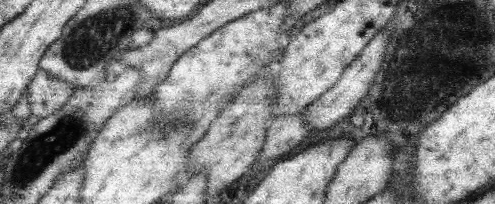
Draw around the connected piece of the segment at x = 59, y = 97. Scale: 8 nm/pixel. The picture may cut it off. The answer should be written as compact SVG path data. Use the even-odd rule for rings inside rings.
M41 68L32 80L28 93L32 113L42 118L55 115L71 101L76 89L73 83L57 79L51 71Z

